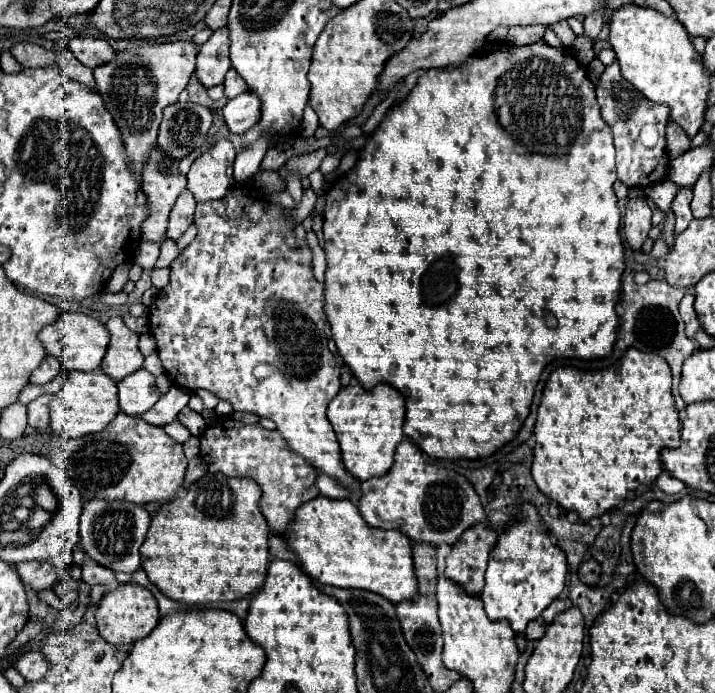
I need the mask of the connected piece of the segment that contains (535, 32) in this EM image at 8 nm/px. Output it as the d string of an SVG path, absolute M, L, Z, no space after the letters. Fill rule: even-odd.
M528 25L528 27L510 27L506 41L508 45L532 45L540 39L544 39L546 25Z

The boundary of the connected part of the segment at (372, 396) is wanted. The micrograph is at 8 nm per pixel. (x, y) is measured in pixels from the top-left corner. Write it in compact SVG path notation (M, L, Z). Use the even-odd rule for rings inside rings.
M350 385L338 391L338 395L328 405L328 419L340 445L344 469L352 477L356 477L358 481L366 481L390 471L396 447L404 439L404 415L404 397L388 385L376 385L372 391L366 391L360 385Z

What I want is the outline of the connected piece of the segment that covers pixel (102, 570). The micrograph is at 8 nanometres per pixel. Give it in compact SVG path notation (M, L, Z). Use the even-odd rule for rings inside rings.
M84 557L82 581L88 585L104 585L108 591L116 589L116 585L118 585L112 571L108 571L106 567L100 567L98 563L92 563L92 559L88 559L88 557Z

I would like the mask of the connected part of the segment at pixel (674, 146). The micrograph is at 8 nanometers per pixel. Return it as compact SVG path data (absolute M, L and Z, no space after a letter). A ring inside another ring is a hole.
M674 121L668 125L668 155L670 157L678 157L680 153L686 153L690 149L690 137L684 135L684 131L680 129L680 125L676 125Z

